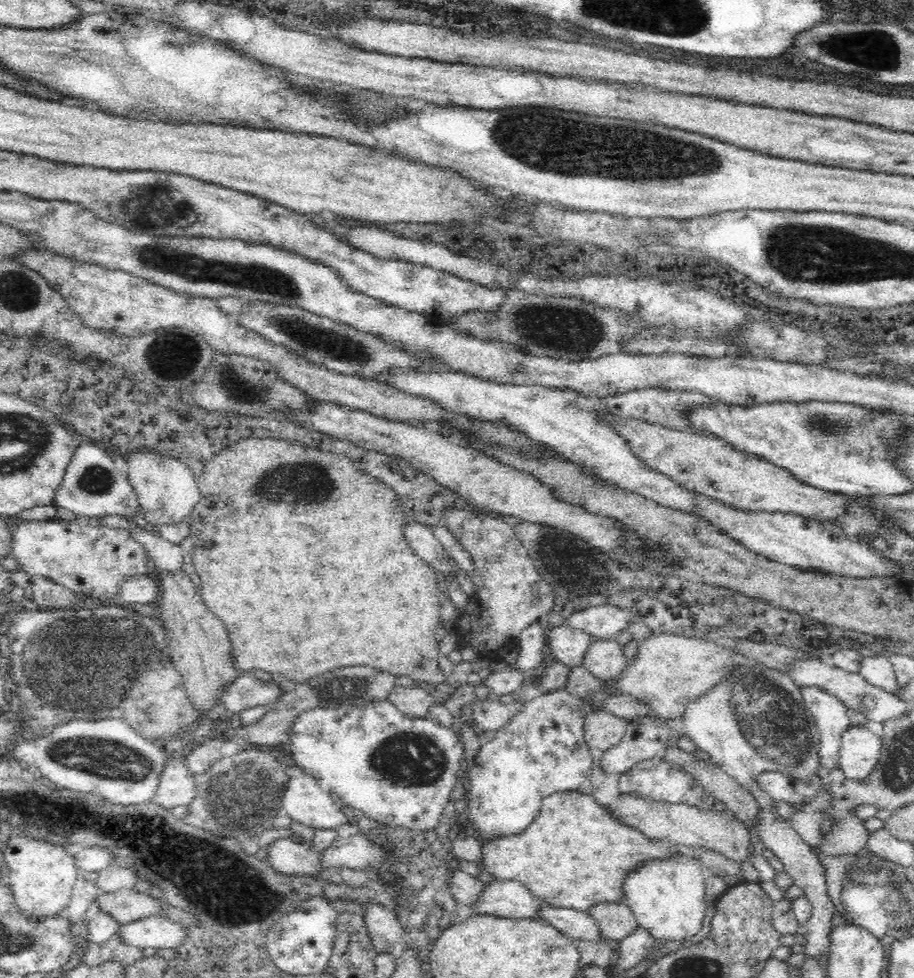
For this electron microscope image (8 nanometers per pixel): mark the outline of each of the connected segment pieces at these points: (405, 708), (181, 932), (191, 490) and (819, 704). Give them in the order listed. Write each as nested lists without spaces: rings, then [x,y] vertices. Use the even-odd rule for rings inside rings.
[[[396,685],[390,691],[387,699],[400,712],[412,718],[426,717],[432,705],[432,695],[419,686],[403,687]]]
[[[150,916],[132,924],[122,925],[119,933],[126,942],[140,948],[177,949],[187,939],[186,926],[162,916]]]
[[[132,452],[127,456],[129,467],[129,481],[142,513],[140,521],[150,529],[155,526],[170,526],[190,520],[190,514],[201,497],[200,489],[194,474],[184,466],[178,464],[178,460],[170,460],[164,456],[158,456],[156,452]]]
[[[816,686],[801,687],[806,708],[812,713],[820,732],[820,756],[824,768],[829,772],[839,767],[839,750],[843,732],[851,725],[846,710],[838,698],[820,690]]]

